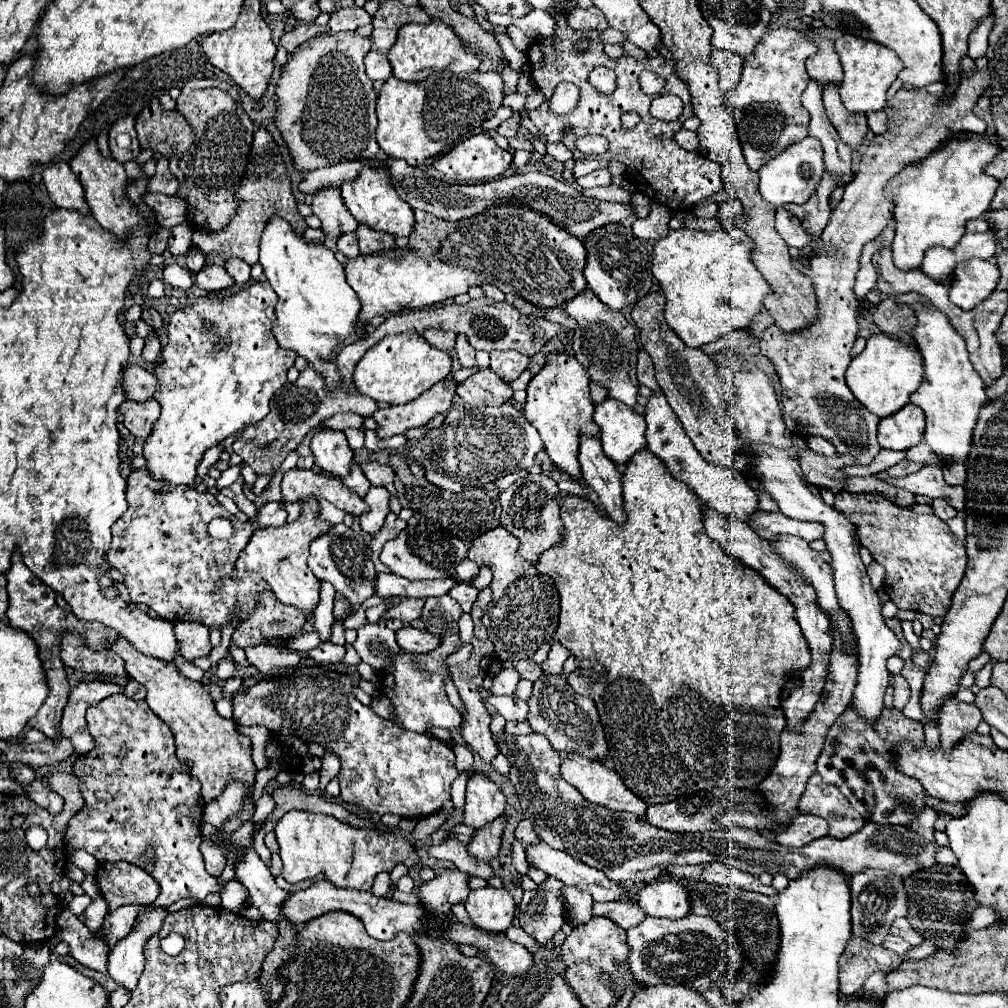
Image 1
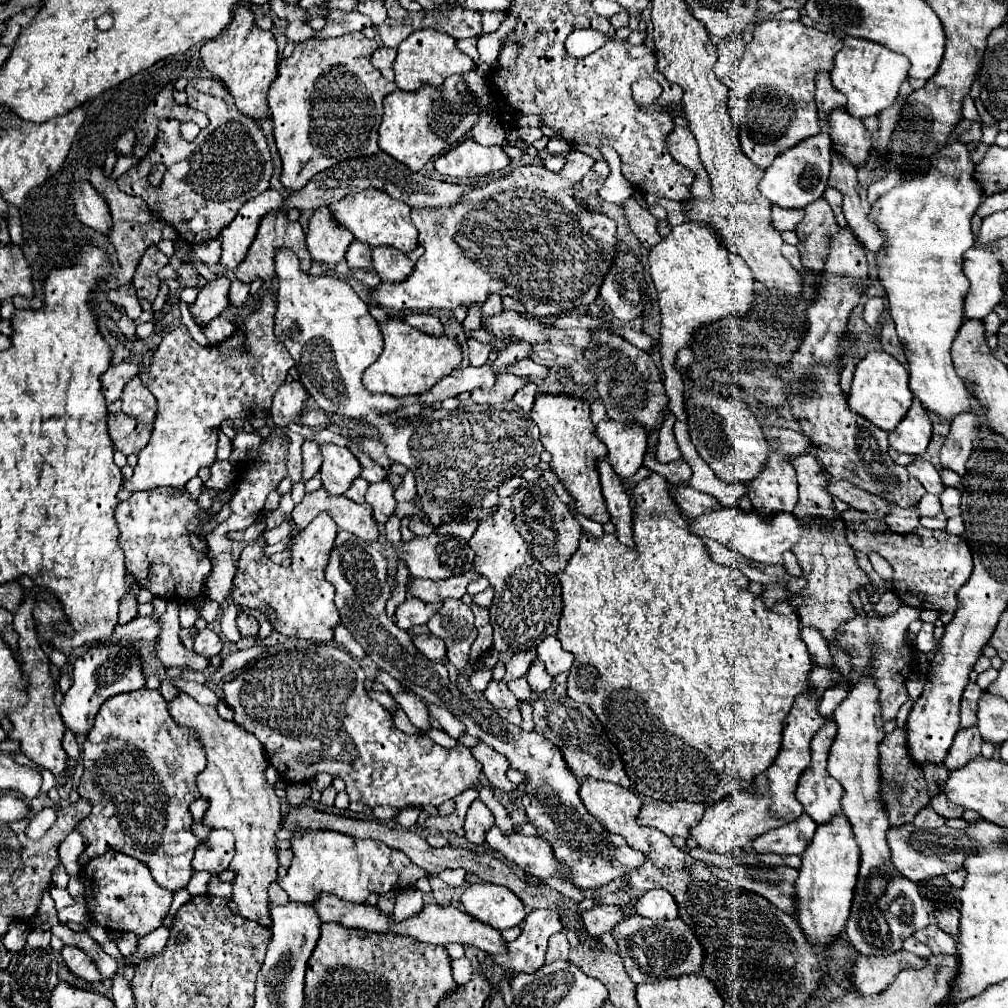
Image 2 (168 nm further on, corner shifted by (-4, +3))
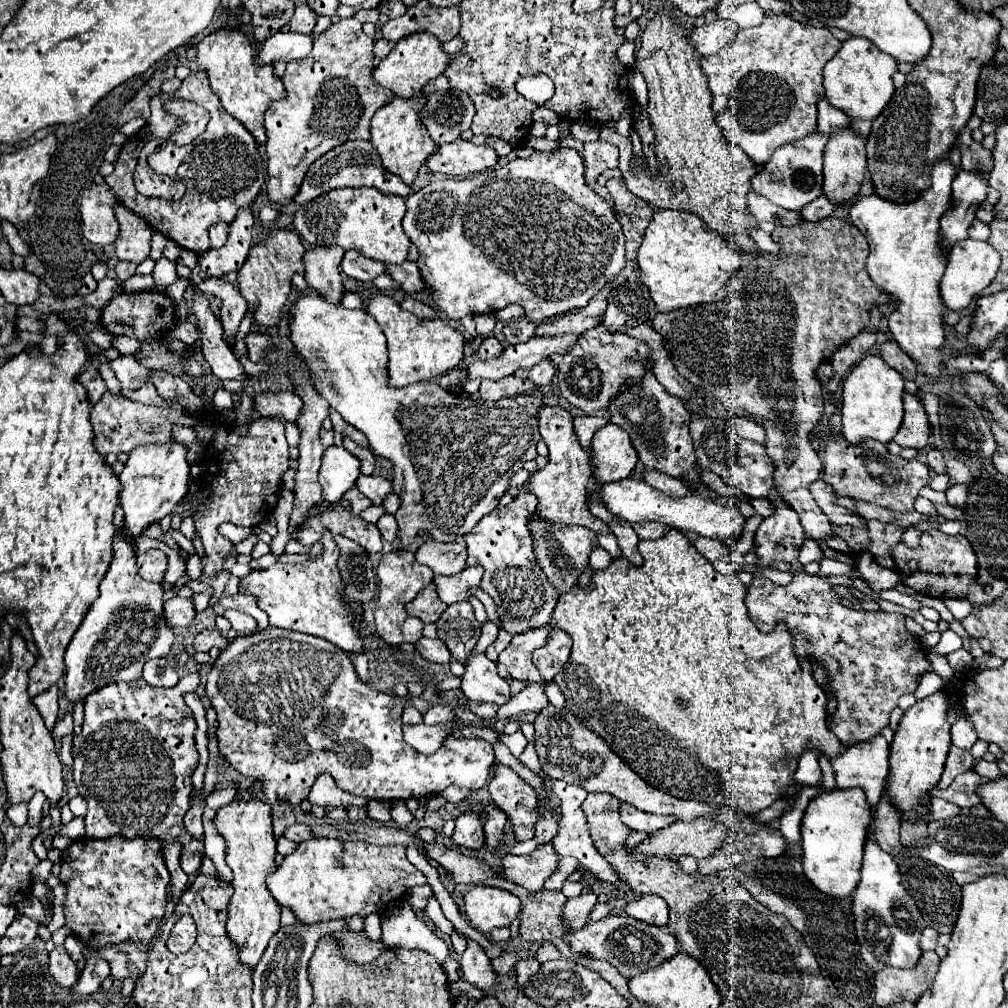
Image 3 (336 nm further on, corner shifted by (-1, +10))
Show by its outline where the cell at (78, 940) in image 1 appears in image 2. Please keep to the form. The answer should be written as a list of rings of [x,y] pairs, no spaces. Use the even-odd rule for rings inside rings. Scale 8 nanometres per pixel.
[[[64,947],[62,949],[62,959],[64,959],[66,967],[70,969],[70,973],[74,973],[80,979],[84,979],[86,983],[94,985],[94,983],[100,981],[98,969],[94,969],[94,963],[90,961],[90,957],[86,957],[86,953],[82,953],[80,949]]]

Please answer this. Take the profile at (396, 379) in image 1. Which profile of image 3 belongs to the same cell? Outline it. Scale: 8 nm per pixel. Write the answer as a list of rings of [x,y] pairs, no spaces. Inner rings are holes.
[[[373,296],[367,304],[367,312],[377,320],[383,334],[387,336],[387,372],[389,372],[389,384],[395,388],[403,388],[415,382],[435,380],[453,368],[463,360],[463,346],[465,340],[461,332],[451,328],[443,320],[419,320],[415,314],[403,310],[393,298],[389,296]]]

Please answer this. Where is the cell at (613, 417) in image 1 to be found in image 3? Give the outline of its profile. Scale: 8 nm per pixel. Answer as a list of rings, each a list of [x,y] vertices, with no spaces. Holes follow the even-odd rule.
[[[611,422],[595,432],[591,446],[591,454],[595,458],[593,474],[595,480],[603,484],[627,478],[639,460],[629,434]]]

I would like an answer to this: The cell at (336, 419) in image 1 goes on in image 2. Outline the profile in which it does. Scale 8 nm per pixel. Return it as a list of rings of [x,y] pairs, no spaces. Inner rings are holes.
[[[304,409],[300,415],[300,423],[308,425],[308,427],[326,427],[326,423],[330,423],[330,419],[320,409]]]

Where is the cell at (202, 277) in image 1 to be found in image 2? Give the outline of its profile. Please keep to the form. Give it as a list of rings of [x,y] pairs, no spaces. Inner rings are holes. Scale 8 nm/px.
[[[218,277],[212,281],[208,287],[204,287],[198,295],[198,299],[190,305],[192,319],[198,325],[210,323],[214,317],[218,317],[226,307],[226,289],[230,289],[230,279],[228,277]]]

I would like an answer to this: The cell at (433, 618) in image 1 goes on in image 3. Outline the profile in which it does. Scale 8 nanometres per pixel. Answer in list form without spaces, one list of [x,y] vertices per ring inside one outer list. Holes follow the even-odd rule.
[[[457,602],[447,606],[447,610],[435,624],[437,624],[437,636],[447,644],[453,658],[465,664],[481,634],[481,624],[475,620],[471,604]]]

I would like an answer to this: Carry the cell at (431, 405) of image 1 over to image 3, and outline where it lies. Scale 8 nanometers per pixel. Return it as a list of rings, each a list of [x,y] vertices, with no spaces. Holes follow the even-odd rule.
[[[563,334],[553,338],[529,338],[523,344],[513,344],[503,350],[499,358],[487,360],[475,360],[467,366],[465,380],[499,380],[503,376],[513,374],[517,368],[529,370],[541,360],[547,360],[551,354],[563,354],[567,352],[579,334]]]

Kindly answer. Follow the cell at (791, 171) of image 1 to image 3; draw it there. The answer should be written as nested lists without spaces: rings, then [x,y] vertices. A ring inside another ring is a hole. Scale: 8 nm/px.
[[[813,132],[807,138],[795,140],[775,150],[771,160],[753,176],[753,190],[781,208],[801,210],[805,204],[823,194],[823,148],[827,140],[827,134]]]

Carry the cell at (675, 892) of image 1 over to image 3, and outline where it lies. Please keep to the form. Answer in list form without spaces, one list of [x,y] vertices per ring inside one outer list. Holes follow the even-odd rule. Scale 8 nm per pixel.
[[[645,894],[639,900],[629,902],[625,912],[631,918],[637,918],[637,920],[643,920],[643,922],[649,922],[649,924],[657,924],[657,926],[665,926],[667,914],[669,914],[667,904],[657,894]]]

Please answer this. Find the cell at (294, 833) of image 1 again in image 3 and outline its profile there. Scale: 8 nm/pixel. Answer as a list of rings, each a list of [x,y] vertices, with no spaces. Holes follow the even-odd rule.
[[[335,838],[303,840],[293,854],[285,856],[275,874],[267,878],[273,898],[289,906],[305,924],[383,912],[389,904],[403,898],[407,890],[423,884],[427,884],[427,876],[407,860],[405,846],[375,846]]]

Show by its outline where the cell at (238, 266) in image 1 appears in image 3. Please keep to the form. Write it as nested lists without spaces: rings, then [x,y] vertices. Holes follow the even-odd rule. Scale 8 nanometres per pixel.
[[[207,278],[197,288],[203,294],[213,294],[213,296],[221,298],[223,306],[221,306],[221,312],[219,312],[219,320],[223,324],[225,336],[233,338],[239,330],[239,324],[241,324],[247,308],[249,308],[247,300],[241,298],[241,292],[233,284],[225,282],[223,278]]]

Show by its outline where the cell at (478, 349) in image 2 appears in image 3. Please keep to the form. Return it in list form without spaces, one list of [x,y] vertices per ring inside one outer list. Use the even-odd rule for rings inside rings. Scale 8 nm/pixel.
[[[487,336],[487,338],[481,342],[479,350],[477,350],[477,358],[479,358],[479,360],[489,360],[489,358],[499,356],[501,352],[503,352],[503,346],[497,342],[497,338]]]

